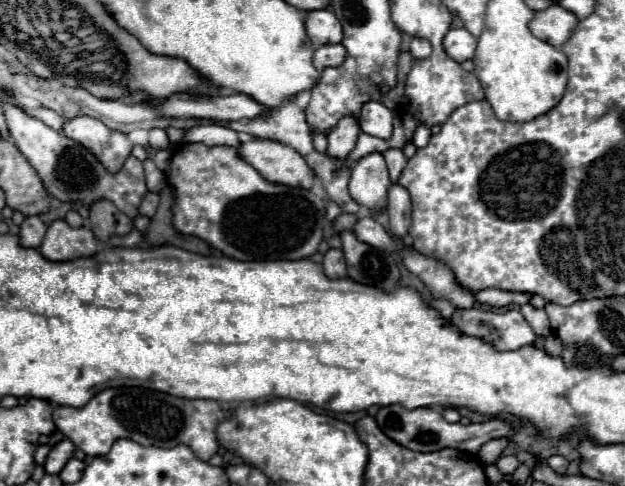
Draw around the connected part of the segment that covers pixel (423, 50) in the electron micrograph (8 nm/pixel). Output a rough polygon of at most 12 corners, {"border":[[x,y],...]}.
{"border":[[412,38],[410,54],[428,58],[432,46],[424,38]]}

